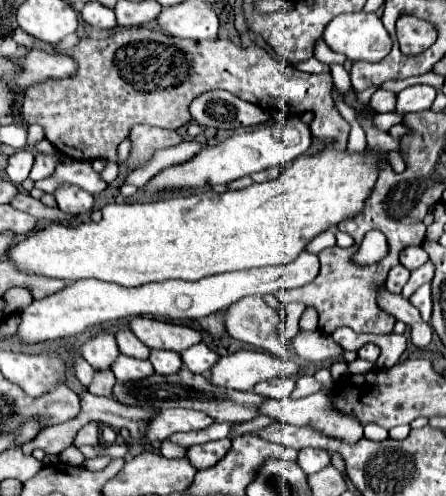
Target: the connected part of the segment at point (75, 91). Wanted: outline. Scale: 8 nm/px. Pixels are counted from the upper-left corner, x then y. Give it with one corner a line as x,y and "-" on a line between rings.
130,27
114,33
108,39
80,39
76,47
70,49
72,57
78,61
78,71
64,81
64,85
54,87
34,87
34,93
24,93
22,117
26,123
38,123
44,129
46,139
66,157
72,159
108,159
116,161
116,147
128,138
128,131
136,123
178,129
186,125
192,117
188,113
188,105
194,97
210,89
226,89
236,97
260,105
266,111
284,111
300,115
304,111
314,113
314,121
310,129
318,139
338,139
342,143
332,141
332,149
342,151
348,147
350,125
340,117
338,109
334,109
332,99
332,75
330,73
302,73
294,67
288,67
284,61
276,61
266,49
260,45
238,47
228,39
214,41
188,41
168,37
160,31
150,31
144,27

